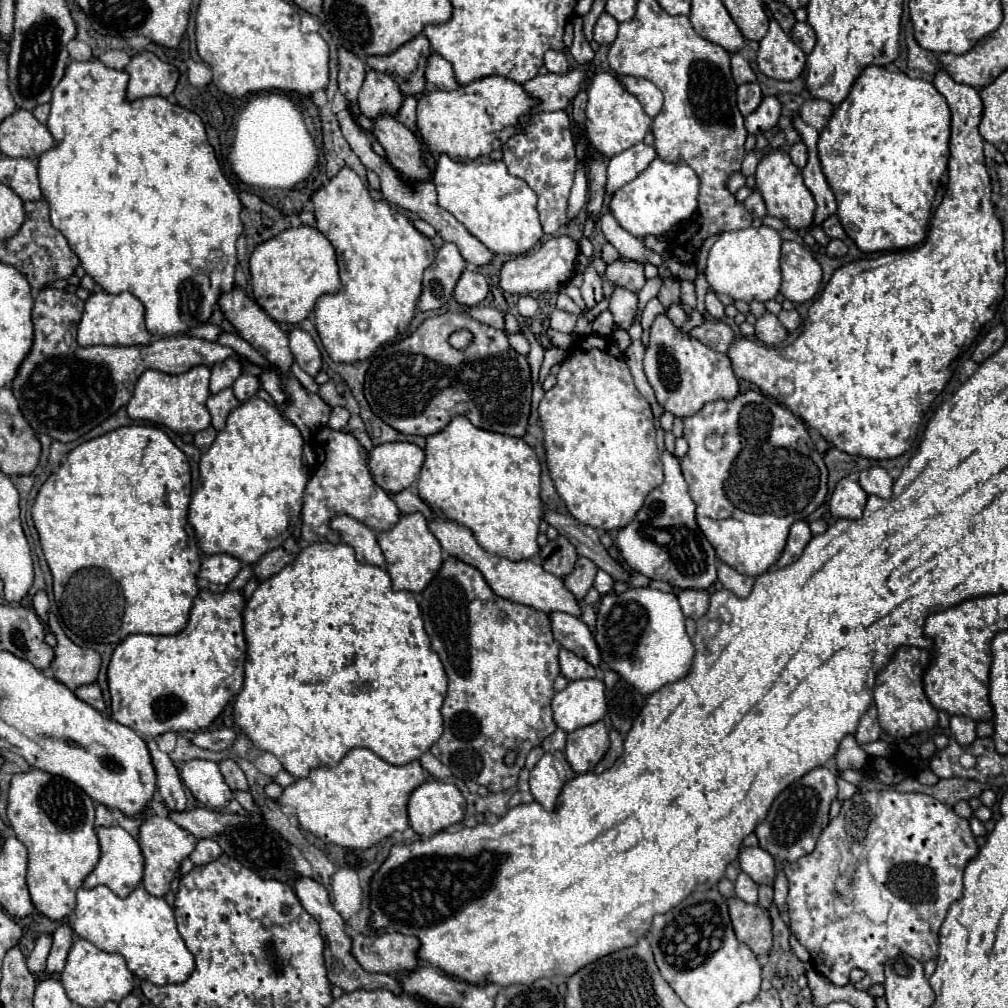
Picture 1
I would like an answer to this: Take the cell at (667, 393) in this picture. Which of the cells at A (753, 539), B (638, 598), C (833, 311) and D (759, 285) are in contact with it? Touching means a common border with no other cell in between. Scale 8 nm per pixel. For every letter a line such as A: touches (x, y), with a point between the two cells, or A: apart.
A: touches (709, 402)
B: apart
C: touches (732, 369)
D: apart

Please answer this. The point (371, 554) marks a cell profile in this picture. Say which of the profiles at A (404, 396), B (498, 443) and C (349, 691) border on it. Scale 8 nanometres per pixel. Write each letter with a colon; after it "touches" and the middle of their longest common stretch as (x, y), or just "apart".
A: apart
B: apart
C: touches (360, 560)

